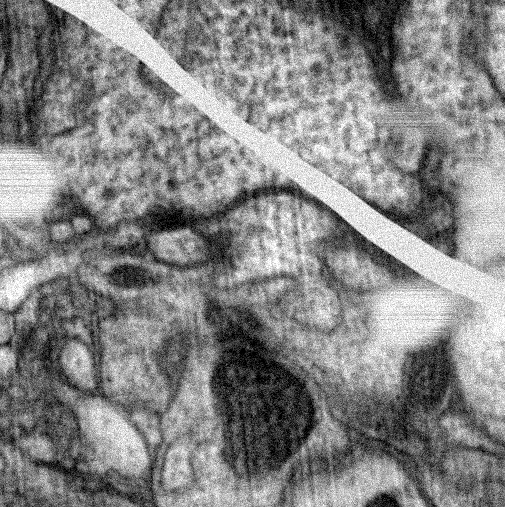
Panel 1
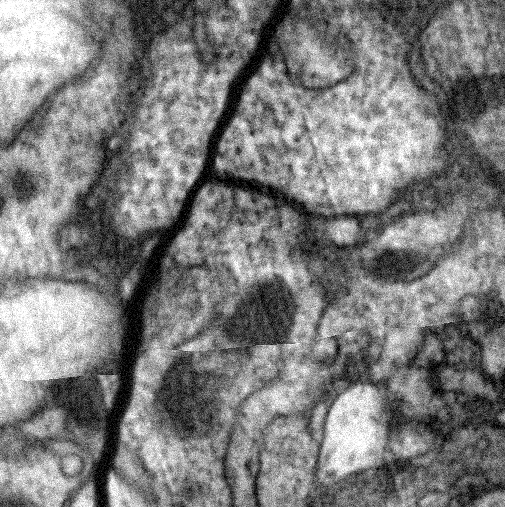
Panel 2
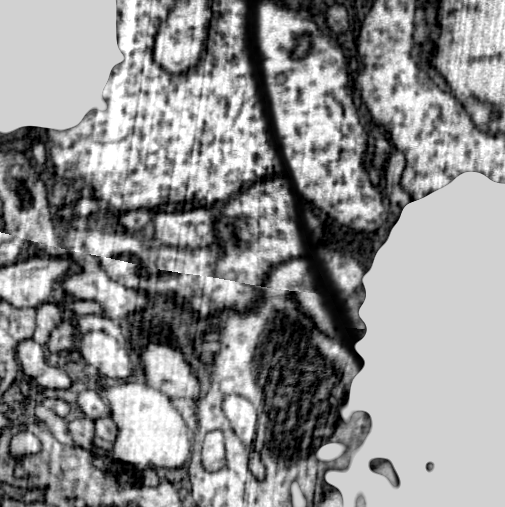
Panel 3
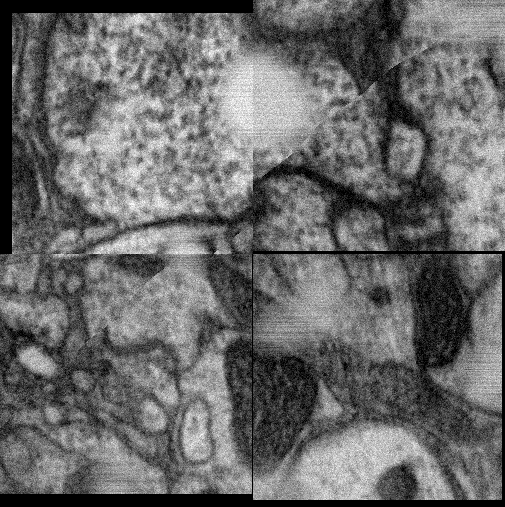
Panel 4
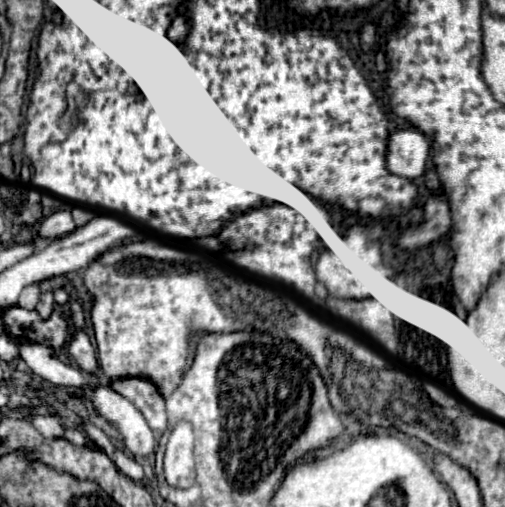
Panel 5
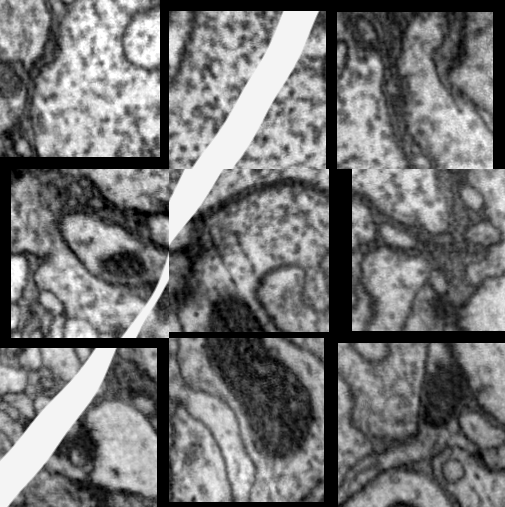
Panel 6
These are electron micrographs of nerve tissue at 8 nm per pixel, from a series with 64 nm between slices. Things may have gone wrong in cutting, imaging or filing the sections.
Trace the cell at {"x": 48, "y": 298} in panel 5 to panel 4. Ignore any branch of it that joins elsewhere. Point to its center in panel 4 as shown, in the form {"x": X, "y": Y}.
{"x": 45, "y": 279}

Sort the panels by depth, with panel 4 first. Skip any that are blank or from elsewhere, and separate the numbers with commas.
4, 5, 1, 3, 6, 2

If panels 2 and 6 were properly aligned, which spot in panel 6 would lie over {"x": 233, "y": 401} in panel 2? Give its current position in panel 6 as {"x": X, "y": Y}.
{"x": 239, "y": 404}

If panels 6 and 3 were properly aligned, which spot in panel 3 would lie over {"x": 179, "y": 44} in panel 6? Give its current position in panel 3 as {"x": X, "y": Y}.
{"x": 217, "y": 33}

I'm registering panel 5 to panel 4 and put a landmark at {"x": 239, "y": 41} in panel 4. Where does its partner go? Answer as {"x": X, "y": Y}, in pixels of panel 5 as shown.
{"x": 246, "y": 12}

